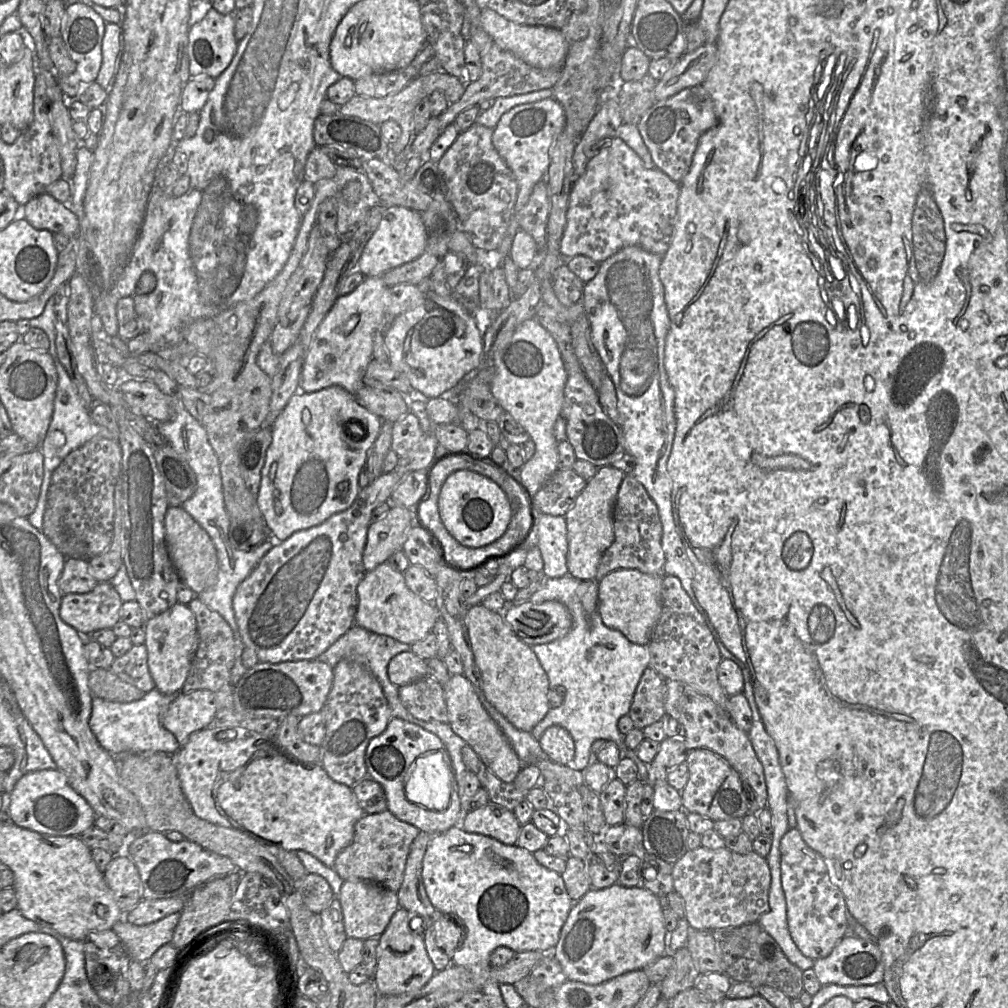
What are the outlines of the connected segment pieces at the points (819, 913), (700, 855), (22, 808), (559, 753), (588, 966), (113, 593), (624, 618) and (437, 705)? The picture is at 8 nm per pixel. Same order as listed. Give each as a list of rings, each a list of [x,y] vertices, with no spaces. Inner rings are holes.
[[[792,828],[780,842],[780,867],[792,940],[801,953],[812,960],[827,957],[845,935],[852,933],[844,895],[831,881],[826,860],[806,844],[797,828]]]
[[[699,846],[673,864],[672,878],[674,891],[684,900],[685,918],[692,929],[713,931],[718,936],[725,930],[757,922],[769,909],[770,869],[766,858],[755,851],[741,855],[726,847],[712,850]]]
[[[58,769],[29,772],[15,784],[7,797],[9,820],[18,827],[51,836],[80,836],[94,826],[95,812],[68,783]]]
[[[559,725],[549,726],[539,739],[542,750],[549,759],[561,765],[568,765],[575,756],[575,744],[572,735]]]
[[[615,883],[604,889],[591,888],[573,904],[552,953],[567,979],[598,985],[624,973],[643,969],[668,953],[670,933],[664,926],[662,908],[656,895],[642,886],[625,887]]]
[[[103,581],[88,593],[63,595],[59,615],[82,636],[87,636],[100,629],[112,629],[120,619],[122,603],[115,588]]]
[[[618,569],[598,583],[598,612],[604,624],[621,632],[630,642],[648,645],[662,611],[663,576],[636,569]]]
[[[425,676],[398,688],[405,709],[415,718],[428,722],[448,723],[448,710],[443,685]]]

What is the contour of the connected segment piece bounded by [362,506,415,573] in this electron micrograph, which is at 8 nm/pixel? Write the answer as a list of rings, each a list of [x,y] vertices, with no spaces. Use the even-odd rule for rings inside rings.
[[[391,506],[382,518],[371,522],[362,555],[365,573],[372,571],[379,564],[387,562],[388,558],[393,553],[402,549],[407,532],[414,523],[413,508],[411,509],[402,506]]]

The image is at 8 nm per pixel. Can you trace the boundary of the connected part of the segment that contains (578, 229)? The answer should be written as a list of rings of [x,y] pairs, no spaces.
[[[621,138],[601,140],[593,147],[585,173],[572,187],[566,228],[561,241],[562,256],[572,258],[584,255],[601,263],[627,246],[639,246],[664,256],[675,232],[679,196],[680,184],[658,168],[646,168],[637,153]]]

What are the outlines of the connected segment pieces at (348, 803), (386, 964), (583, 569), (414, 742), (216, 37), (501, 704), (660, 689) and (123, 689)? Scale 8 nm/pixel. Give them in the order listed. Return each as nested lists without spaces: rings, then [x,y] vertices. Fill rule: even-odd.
[[[221,727],[221,728],[205,728],[193,733],[187,742],[179,748],[174,756],[177,767],[178,778],[181,789],[188,800],[195,815],[212,824],[226,828],[240,830],[261,844],[269,847],[277,847],[286,851],[305,851],[328,867],[333,867],[337,855],[348,845],[351,844],[354,837],[354,827],[356,822],[361,819],[364,813],[352,791],[345,784],[332,780],[321,764],[303,763],[286,753],[277,743],[275,737],[266,737],[254,731],[250,731],[240,727]],[[215,729],[235,730],[236,737],[232,741],[220,741],[215,737]]]
[[[399,907],[379,936],[377,967],[373,976],[378,995],[401,995],[419,991],[432,978],[436,969],[427,953],[424,934],[422,919],[416,913]]]
[[[613,465],[599,467],[565,514],[568,540],[566,564],[568,574],[574,578],[595,580],[600,560],[614,541],[613,507],[624,476],[625,473]]]
[[[391,717],[385,730],[369,741],[365,753],[367,777],[373,779],[383,787],[386,795],[387,810],[400,821],[411,824],[420,831],[431,835],[444,833],[456,825],[461,825],[462,827],[463,813],[455,775],[453,774],[452,776],[449,804],[442,811],[428,810],[408,801],[405,797],[404,787],[409,777],[409,768],[418,757],[444,750],[444,744],[435,734],[416,724]]]
[[[210,8],[204,18],[191,25],[188,37],[188,55],[190,58],[190,75],[208,75],[214,79],[230,65],[238,46],[235,38],[235,21],[232,14],[221,14]]]
[[[482,604],[468,607],[467,628],[482,678],[482,695],[513,726],[531,732],[550,709],[549,679],[532,647],[515,635],[502,612],[491,611]]]
[[[648,666],[637,685],[629,710],[634,727],[644,729],[666,715],[666,694],[666,679]]]
[[[91,668],[88,686],[93,697],[111,702],[130,703],[145,694],[135,686],[122,681],[110,669]]]

